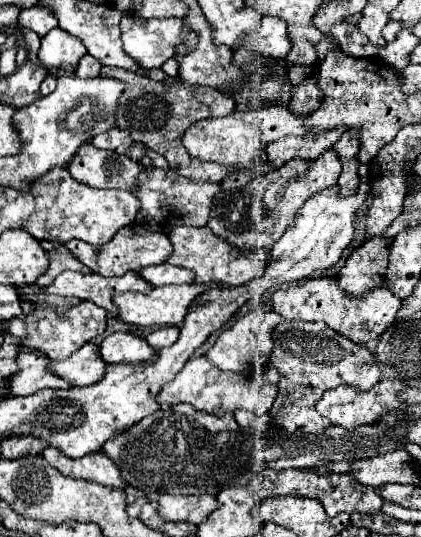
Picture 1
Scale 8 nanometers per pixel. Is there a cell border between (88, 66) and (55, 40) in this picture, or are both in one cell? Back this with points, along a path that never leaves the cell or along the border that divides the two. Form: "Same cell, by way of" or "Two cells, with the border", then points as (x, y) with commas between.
Two cells, with the border (73, 74), (74, 71), (78, 68), (79, 62), (83, 59), (83, 56), (86, 56), (88, 53)

